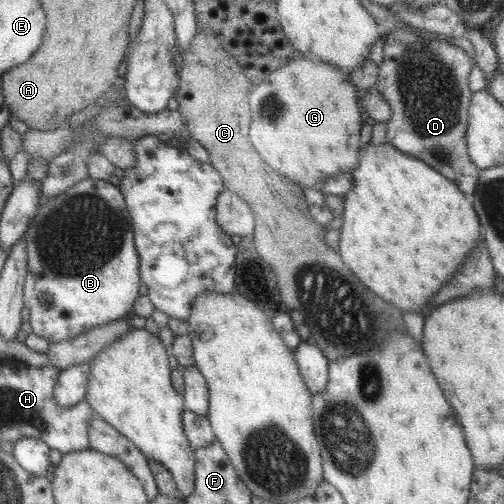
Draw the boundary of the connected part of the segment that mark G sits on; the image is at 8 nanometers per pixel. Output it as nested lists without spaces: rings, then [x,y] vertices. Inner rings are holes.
[[[296,55],[287,64],[271,71],[254,85],[247,97],[250,124],[248,137],[254,152],[275,172],[301,188],[321,190],[323,179],[337,173],[349,173],[357,166],[361,114],[357,106],[357,89],[349,82],[349,70],[336,69],[319,60]]]

